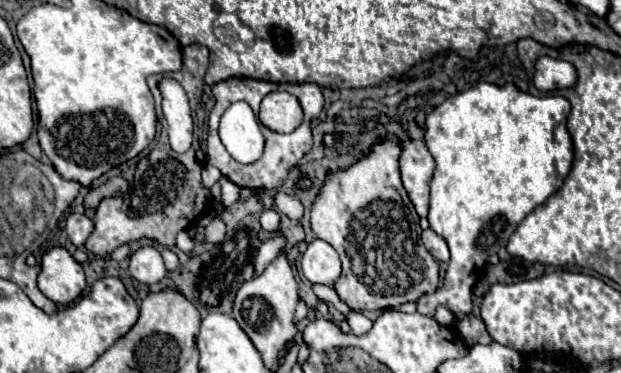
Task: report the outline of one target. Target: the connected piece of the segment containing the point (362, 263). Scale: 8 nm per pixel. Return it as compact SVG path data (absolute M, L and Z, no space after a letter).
M388 136L384 142L374 146L372 154L358 160L348 170L330 174L326 178L326 186L314 202L314 234L332 244L342 260L342 274L336 280L334 290L352 310L358 312L396 308L406 302L416 302L424 294L436 292L440 284L438 262L430 256L420 240L422 228L418 224L418 214L400 182L398 154L398 140Z

